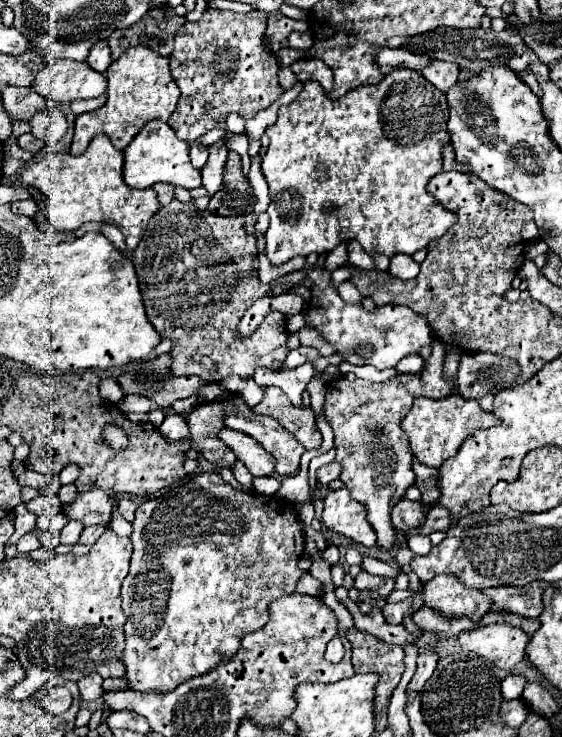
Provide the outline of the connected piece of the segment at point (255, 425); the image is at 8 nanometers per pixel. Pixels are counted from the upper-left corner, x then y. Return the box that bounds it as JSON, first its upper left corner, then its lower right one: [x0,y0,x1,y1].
[223,396,305,476]

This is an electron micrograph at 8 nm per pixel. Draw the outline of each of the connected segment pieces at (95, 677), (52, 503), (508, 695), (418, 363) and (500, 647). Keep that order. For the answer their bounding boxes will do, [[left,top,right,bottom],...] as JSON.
[[77,674,103,702],[25,496,61,516],[501,676,527,700],[397,354,423,374],[459,624,529,670]]

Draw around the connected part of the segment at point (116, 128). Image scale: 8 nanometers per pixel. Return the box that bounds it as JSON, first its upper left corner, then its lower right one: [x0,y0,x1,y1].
[71,46,179,156]

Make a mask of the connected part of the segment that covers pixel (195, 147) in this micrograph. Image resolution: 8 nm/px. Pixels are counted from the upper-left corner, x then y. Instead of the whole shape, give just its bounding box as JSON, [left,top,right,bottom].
[191,142,207,168]

